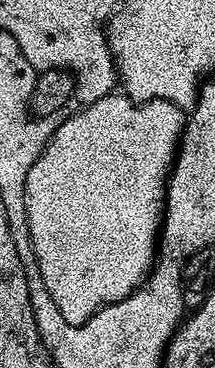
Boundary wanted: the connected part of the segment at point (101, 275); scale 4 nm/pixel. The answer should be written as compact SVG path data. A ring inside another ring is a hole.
M114 92L77 108L77 111L66 122L58 121L53 135L49 137L49 143L45 145L43 152L35 160L35 164L31 164L31 172L27 172L27 184L25 185L27 224L31 244L35 252L35 260L39 264L39 276L43 276L43 284L47 288L51 300L55 300L55 308L59 308L59 316L63 316L63 320L67 320L67 324L75 324L80 327L87 320L91 320L91 316L95 316L95 312L131 296L133 291L149 277L149 271L153 268L159 249L159 235L165 213L165 188L169 181L169 171L173 168L173 160L177 156L177 147L181 141L181 134L185 130L186 121L186 111L167 100L156 98L150 102L133 102L130 98L126 98L124 93Z

